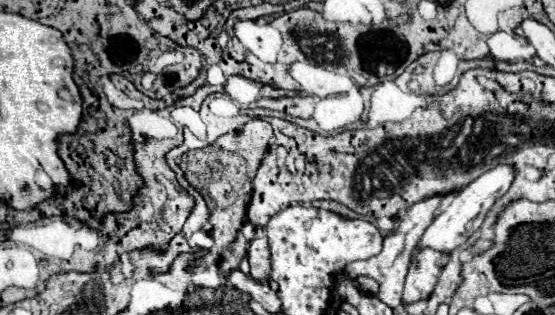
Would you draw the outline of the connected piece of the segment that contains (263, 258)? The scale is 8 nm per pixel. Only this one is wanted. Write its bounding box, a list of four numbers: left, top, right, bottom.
[248,233,270,285]

